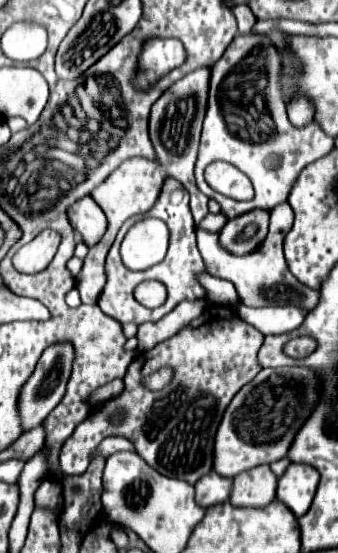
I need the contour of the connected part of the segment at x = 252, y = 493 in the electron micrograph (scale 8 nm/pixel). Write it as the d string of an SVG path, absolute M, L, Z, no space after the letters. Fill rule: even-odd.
M267 464L251 468L233 478L231 504L243 508L267 506L275 500L275 488L277 488L277 476L271 472Z

